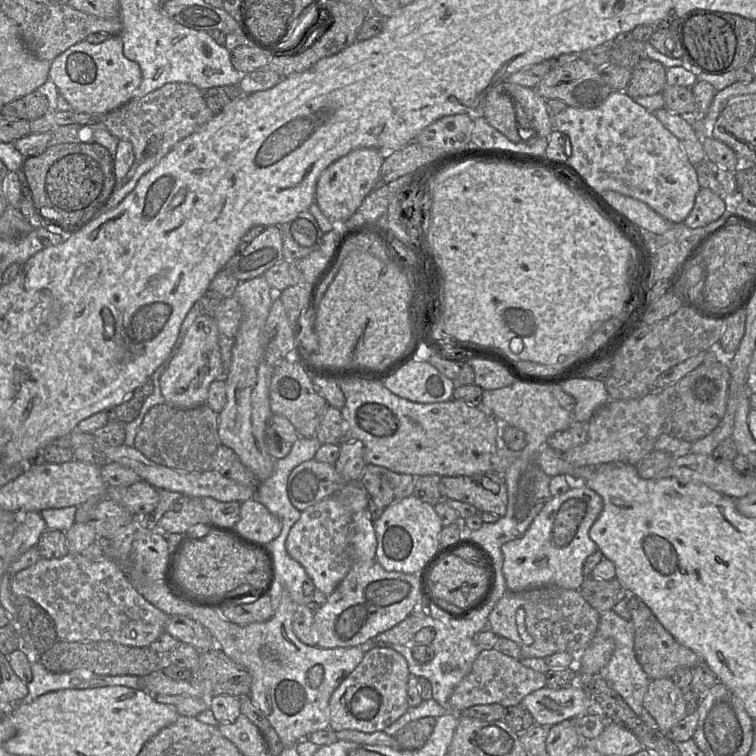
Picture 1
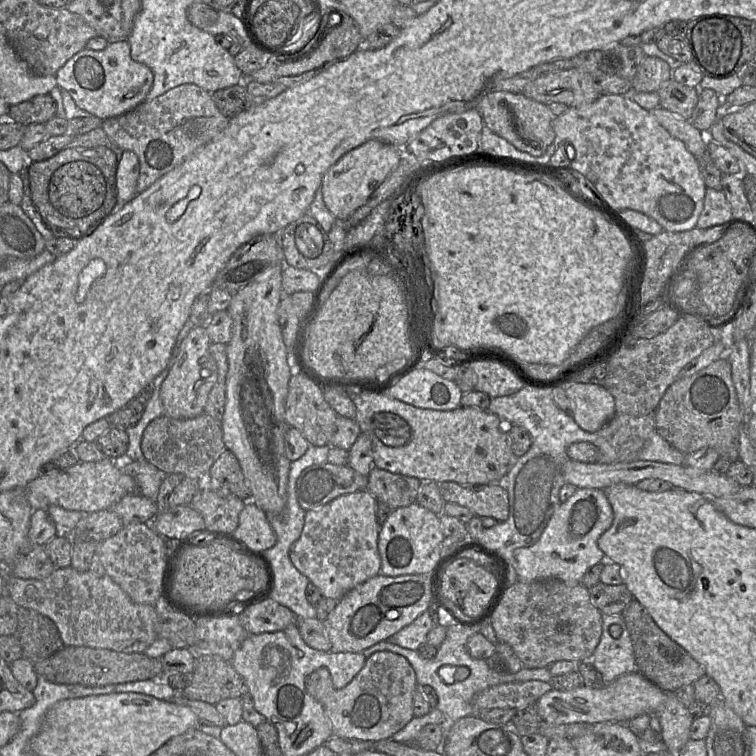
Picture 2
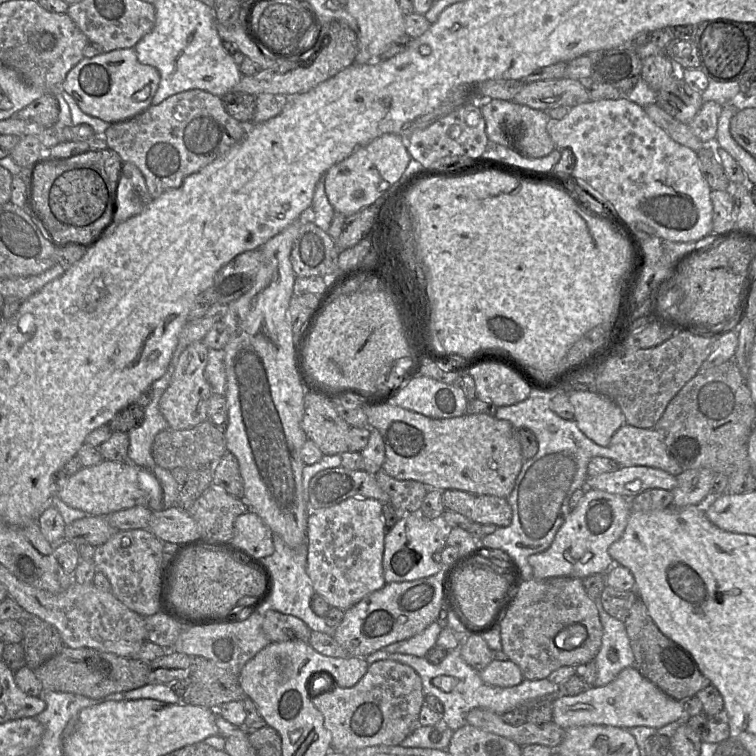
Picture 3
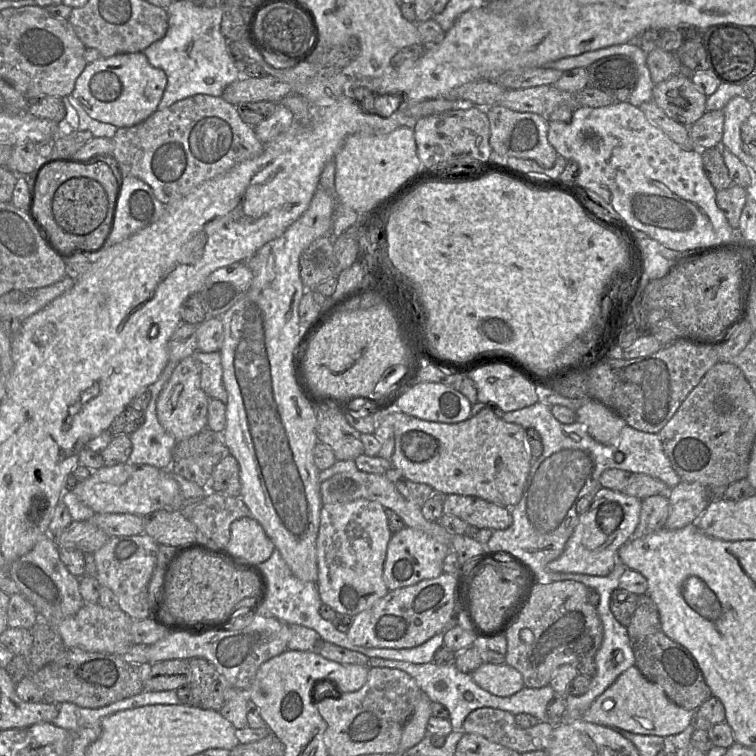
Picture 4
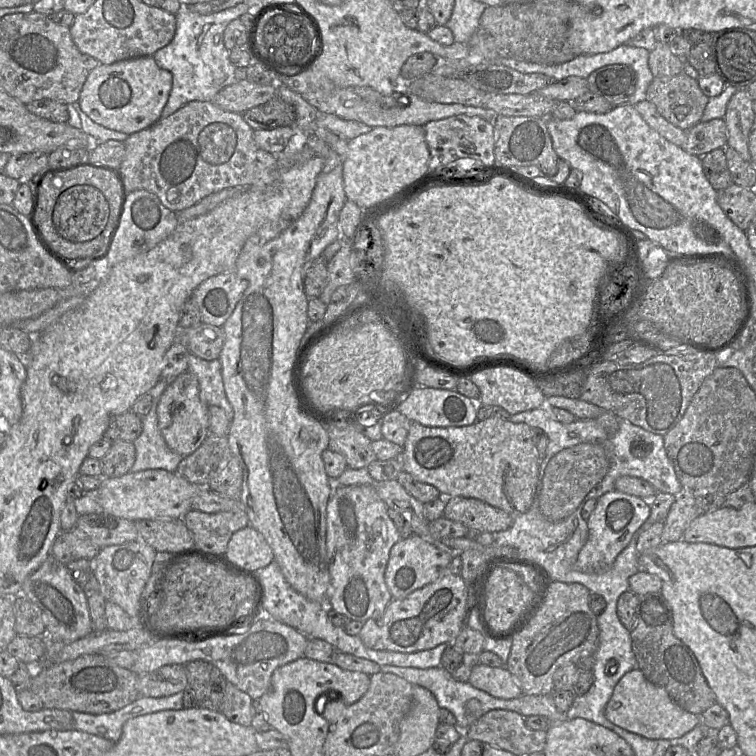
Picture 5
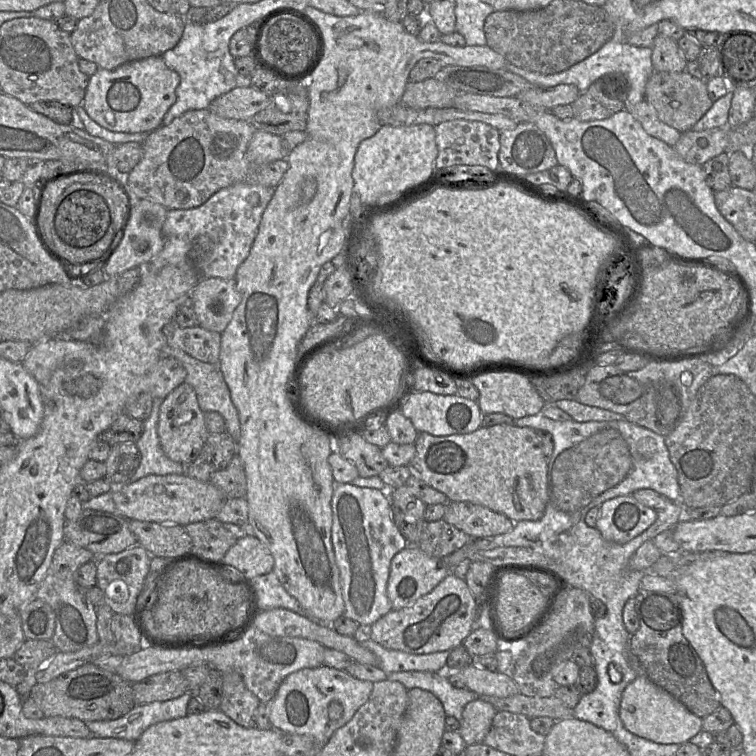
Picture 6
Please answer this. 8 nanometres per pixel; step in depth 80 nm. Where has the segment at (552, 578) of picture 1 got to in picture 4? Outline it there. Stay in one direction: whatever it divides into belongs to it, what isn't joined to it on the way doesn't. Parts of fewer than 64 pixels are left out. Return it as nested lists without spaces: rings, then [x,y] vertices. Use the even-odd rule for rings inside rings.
[[[601,486],[589,510],[579,515],[579,523],[563,553],[549,562],[548,568],[553,572],[607,576],[614,569],[618,549],[633,536],[639,524],[641,504],[642,500],[636,497]]]

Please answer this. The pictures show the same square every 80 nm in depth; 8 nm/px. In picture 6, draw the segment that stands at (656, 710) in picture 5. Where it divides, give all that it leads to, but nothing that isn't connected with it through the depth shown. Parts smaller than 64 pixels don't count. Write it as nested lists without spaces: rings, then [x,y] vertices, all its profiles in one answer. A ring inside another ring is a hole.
[[[638,674],[623,690],[619,717],[629,732],[657,744],[682,745],[703,730],[700,717],[643,674]]]

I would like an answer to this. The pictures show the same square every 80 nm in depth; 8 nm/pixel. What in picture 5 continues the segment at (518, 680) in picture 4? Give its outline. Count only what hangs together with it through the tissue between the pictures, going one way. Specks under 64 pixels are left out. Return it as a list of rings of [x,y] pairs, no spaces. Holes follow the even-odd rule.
[[[476,663],[472,667],[468,682],[499,699],[514,699],[523,694],[517,680],[505,666],[490,667]]]

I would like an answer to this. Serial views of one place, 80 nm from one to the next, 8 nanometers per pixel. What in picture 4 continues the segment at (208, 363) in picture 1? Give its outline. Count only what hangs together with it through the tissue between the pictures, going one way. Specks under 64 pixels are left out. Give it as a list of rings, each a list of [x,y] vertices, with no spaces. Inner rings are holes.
[[[193,356],[181,360],[157,400],[157,417],[176,441],[187,439],[207,428],[209,398],[201,388],[200,366]]]

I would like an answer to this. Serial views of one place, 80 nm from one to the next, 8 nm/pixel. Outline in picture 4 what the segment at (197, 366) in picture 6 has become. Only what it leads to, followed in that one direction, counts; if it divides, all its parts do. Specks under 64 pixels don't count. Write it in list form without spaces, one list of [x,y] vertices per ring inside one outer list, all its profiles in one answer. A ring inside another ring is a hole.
[[[197,351],[193,357],[200,366],[201,388],[209,399],[218,399],[227,404],[227,392],[223,383],[221,354],[219,351],[205,353]]]

